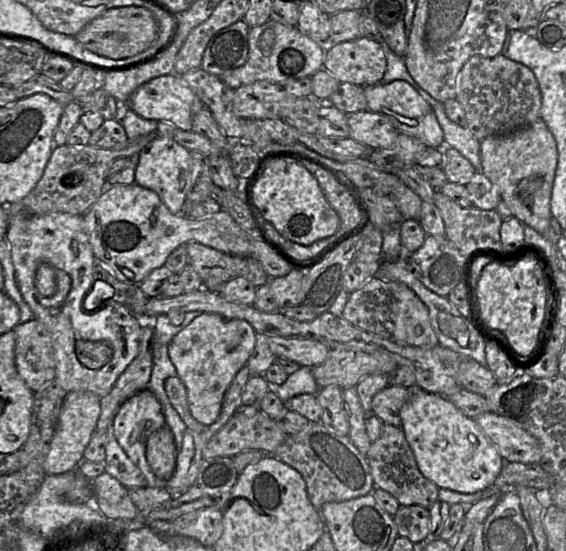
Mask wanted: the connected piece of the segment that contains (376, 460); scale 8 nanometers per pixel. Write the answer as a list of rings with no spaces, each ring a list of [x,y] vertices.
[[[383,424],[381,435],[372,443],[366,458],[375,488],[390,493],[400,506],[419,505],[428,509],[439,500],[439,488],[418,469],[414,454],[400,427]]]

